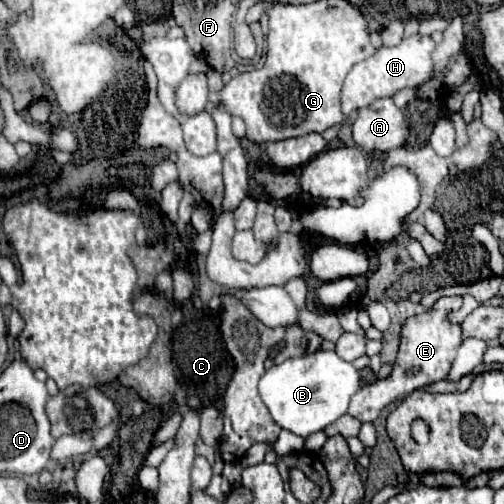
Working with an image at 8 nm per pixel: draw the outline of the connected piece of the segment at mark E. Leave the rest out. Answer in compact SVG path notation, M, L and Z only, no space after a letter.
M442 297L434 303L432 311L422 313L422 315L414 315L410 319L406 319L404 327L402 327L402 339L400 339L400 351L396 357L396 365L394 371L390 373L390 377L386 379L378 379L376 383L364 385L350 401L350 409L348 413L352 417L356 417L362 423L370 423L378 417L378 413L394 401L400 401L404 395L430 385L434 381L446 379L450 365L456 357L456 351L462 343L462 333L460 333L460 325L452 325L446 321L446 313L460 309L462 307L462 297Z

